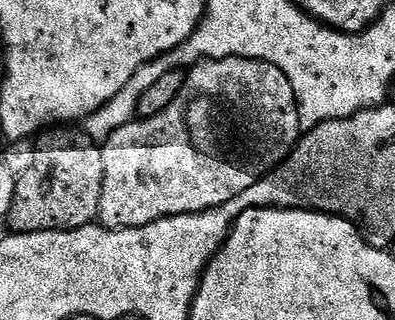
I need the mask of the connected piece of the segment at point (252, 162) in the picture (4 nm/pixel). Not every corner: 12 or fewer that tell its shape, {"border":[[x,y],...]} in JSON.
{"border":[[191,65],[228,96],[184,124],[188,98],[102,146],[102,188],[147,226],[223,206],[303,133],[280,68]]}

